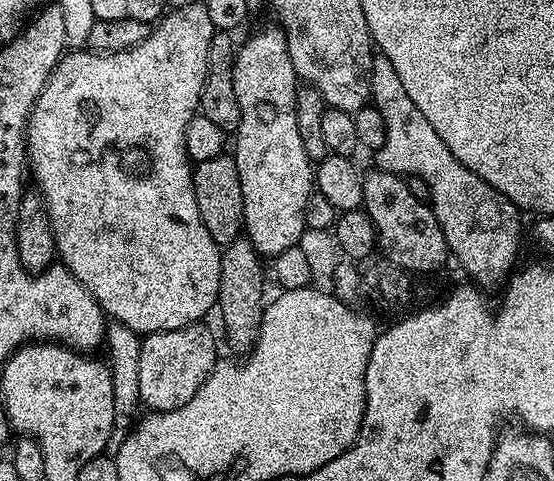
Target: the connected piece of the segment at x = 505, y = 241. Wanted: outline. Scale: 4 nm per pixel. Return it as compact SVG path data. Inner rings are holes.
M381 54L371 61L371 103L385 117L385 145L373 155L379 162L378 170L421 177L431 190L430 202L453 259L476 279L472 280L480 288L495 287L499 282L500 286L512 274L519 255L519 238L523 235L519 208L449 153L449 145L437 137L433 125L413 105L401 77L397 77L397 69L393 69L393 61Z

